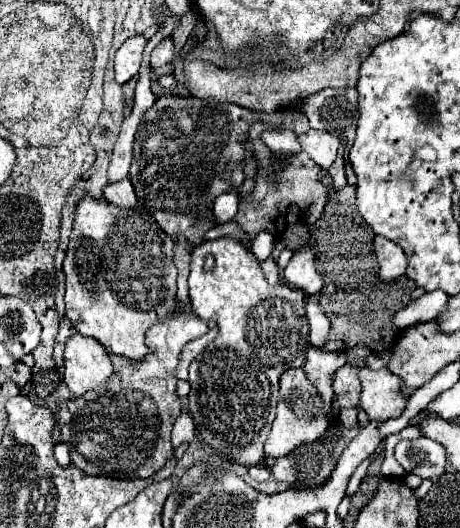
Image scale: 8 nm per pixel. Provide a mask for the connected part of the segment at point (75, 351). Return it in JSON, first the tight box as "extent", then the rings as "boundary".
{"extent":[63,333,111,399],"boundary":[[[77,333],[65,343],[63,381],[75,399],[83,397],[87,391],[99,389],[111,375],[111,359],[95,339],[87,339]]]}

